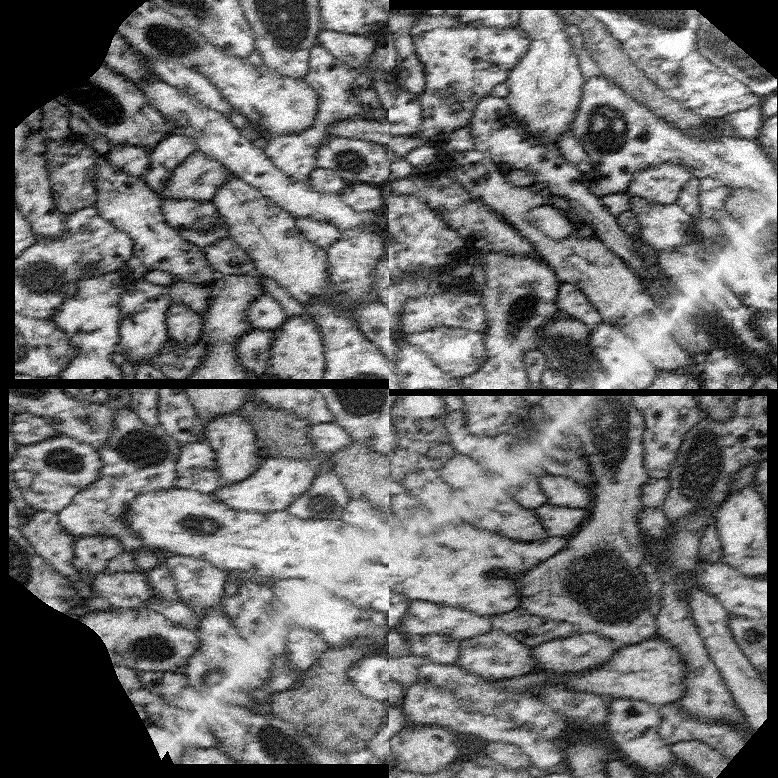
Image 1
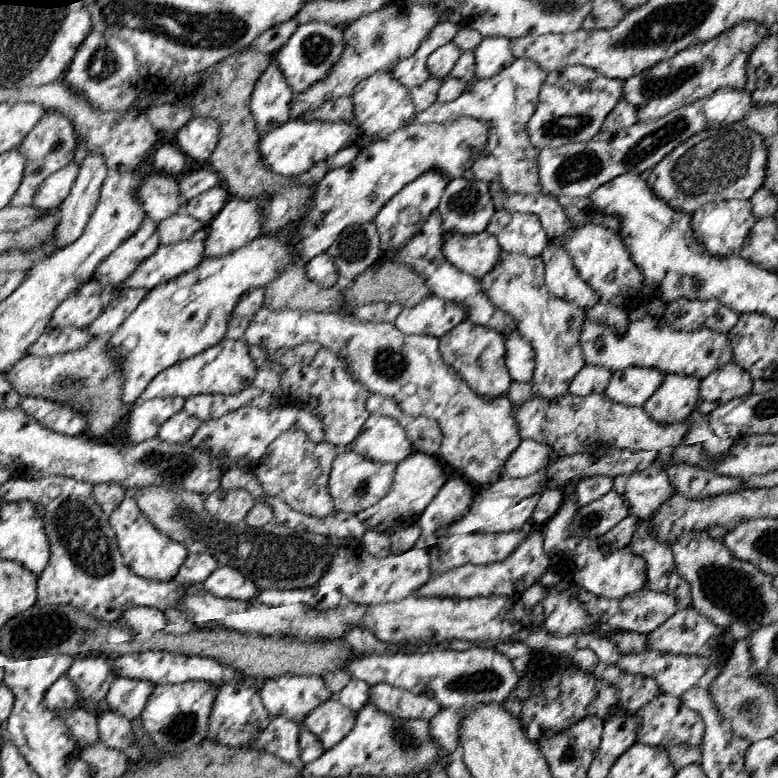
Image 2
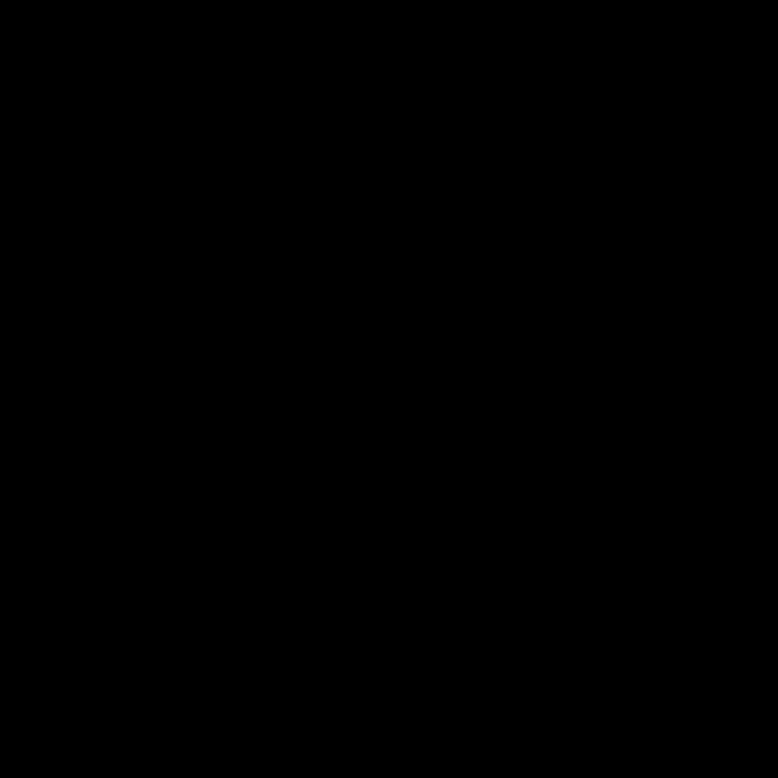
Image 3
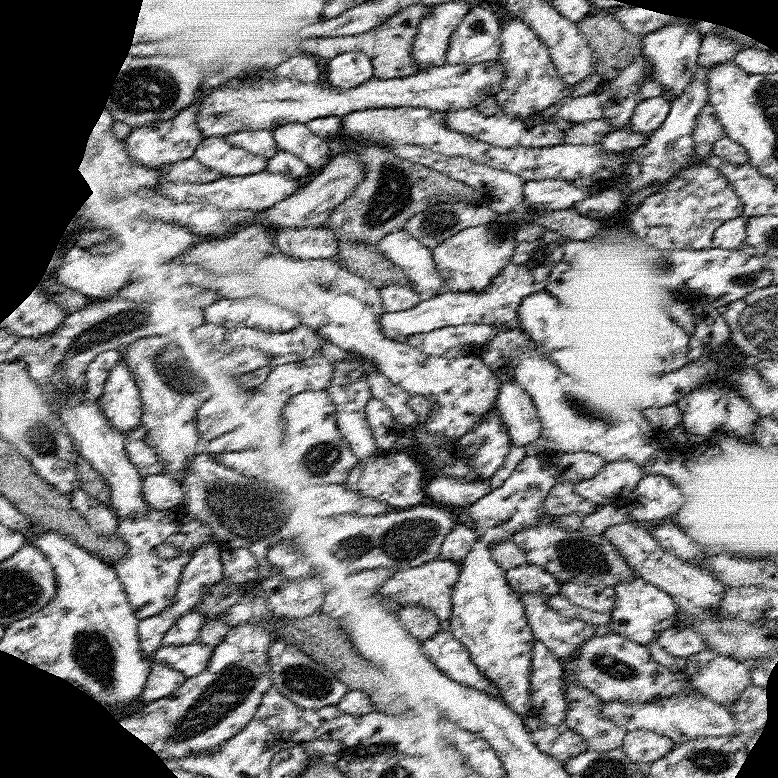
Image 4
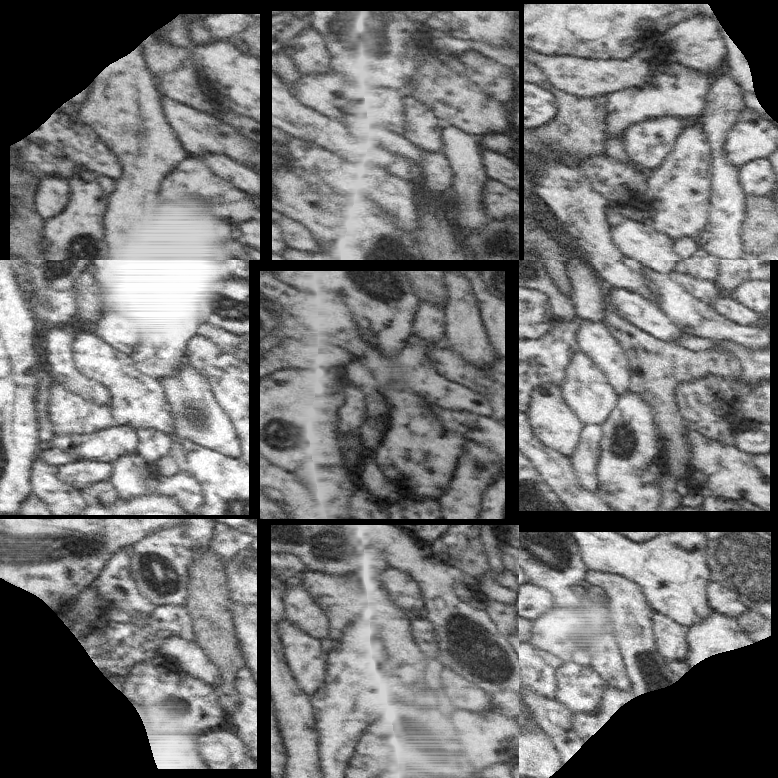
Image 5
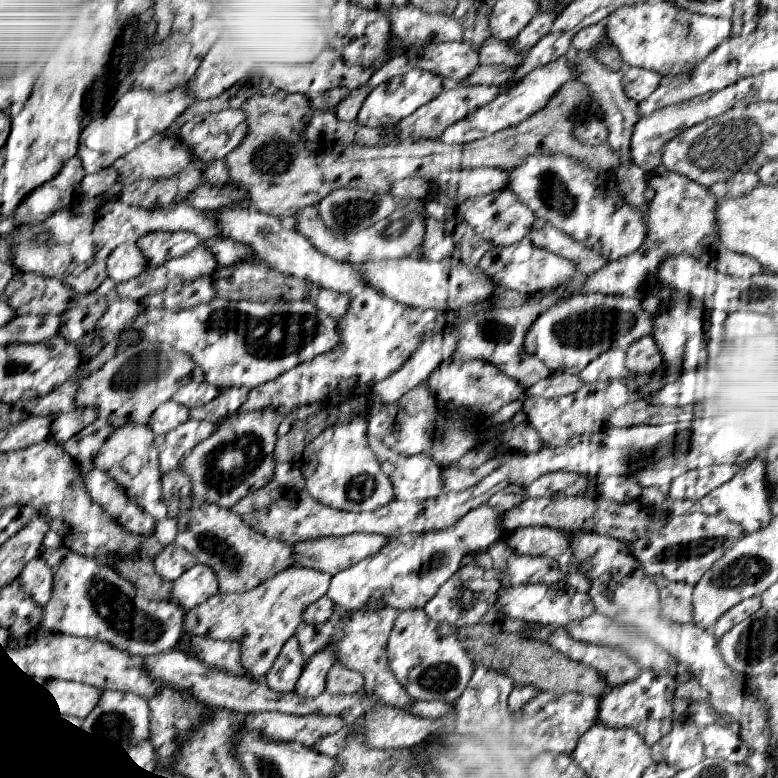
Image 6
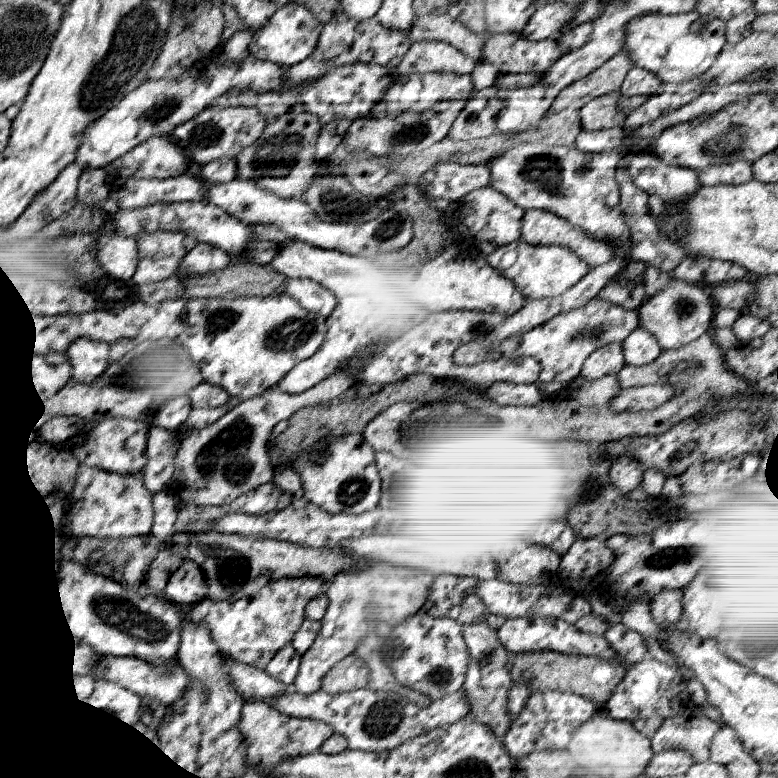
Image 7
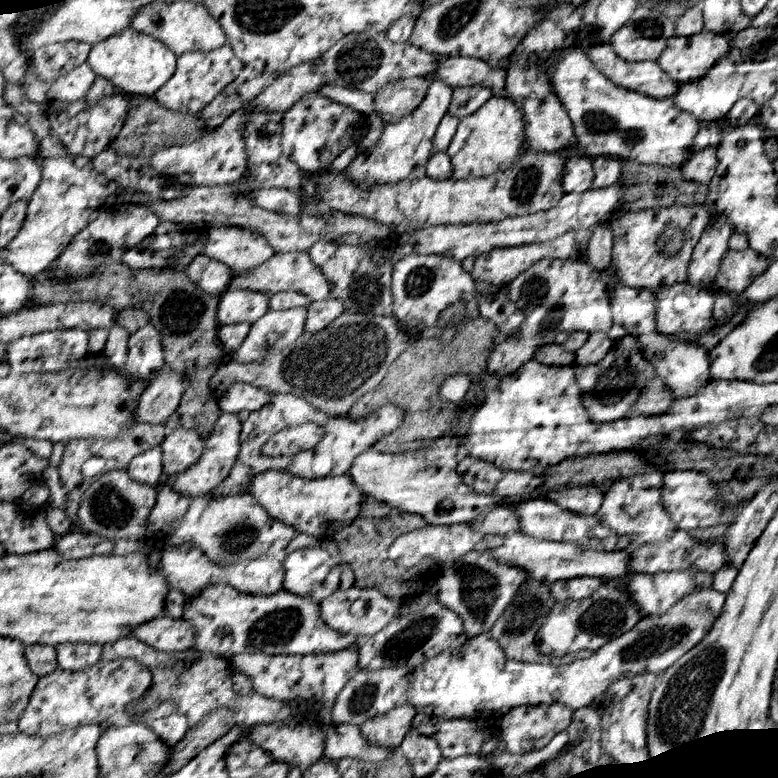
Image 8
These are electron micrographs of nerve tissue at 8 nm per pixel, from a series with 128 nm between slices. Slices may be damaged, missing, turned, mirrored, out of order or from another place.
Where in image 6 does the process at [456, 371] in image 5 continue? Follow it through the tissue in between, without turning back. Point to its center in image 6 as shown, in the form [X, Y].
[454, 238]

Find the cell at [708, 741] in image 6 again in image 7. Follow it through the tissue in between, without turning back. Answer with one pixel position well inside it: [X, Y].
[725, 748]

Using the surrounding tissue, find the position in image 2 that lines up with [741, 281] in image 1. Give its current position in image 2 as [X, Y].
[208, 696]

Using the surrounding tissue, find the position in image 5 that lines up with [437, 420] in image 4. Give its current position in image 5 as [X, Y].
[397, 454]

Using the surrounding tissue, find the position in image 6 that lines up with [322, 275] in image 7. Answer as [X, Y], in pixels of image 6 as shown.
[322, 275]

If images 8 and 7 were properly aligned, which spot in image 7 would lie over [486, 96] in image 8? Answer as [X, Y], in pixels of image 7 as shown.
[258, 669]

